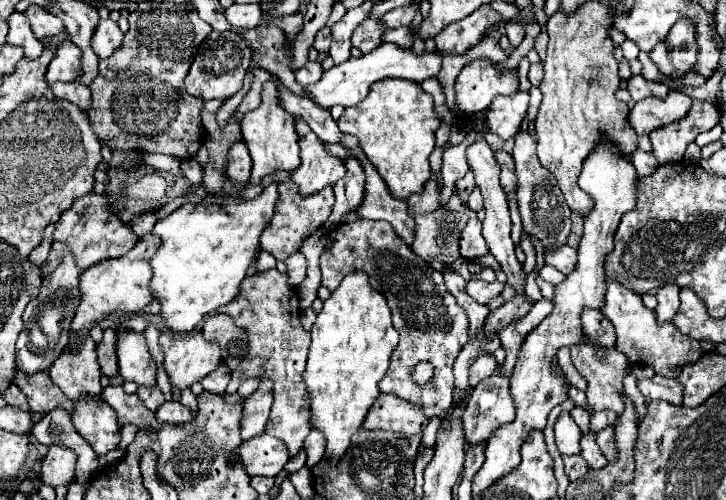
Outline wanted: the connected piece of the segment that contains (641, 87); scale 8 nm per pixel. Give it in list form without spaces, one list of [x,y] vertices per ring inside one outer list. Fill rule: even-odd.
[[[632,76],[628,78],[628,92],[632,96],[634,102],[640,102],[648,96],[658,96],[658,98],[664,98],[666,96],[666,86],[660,84],[660,82],[648,82],[644,80],[642,76]]]

